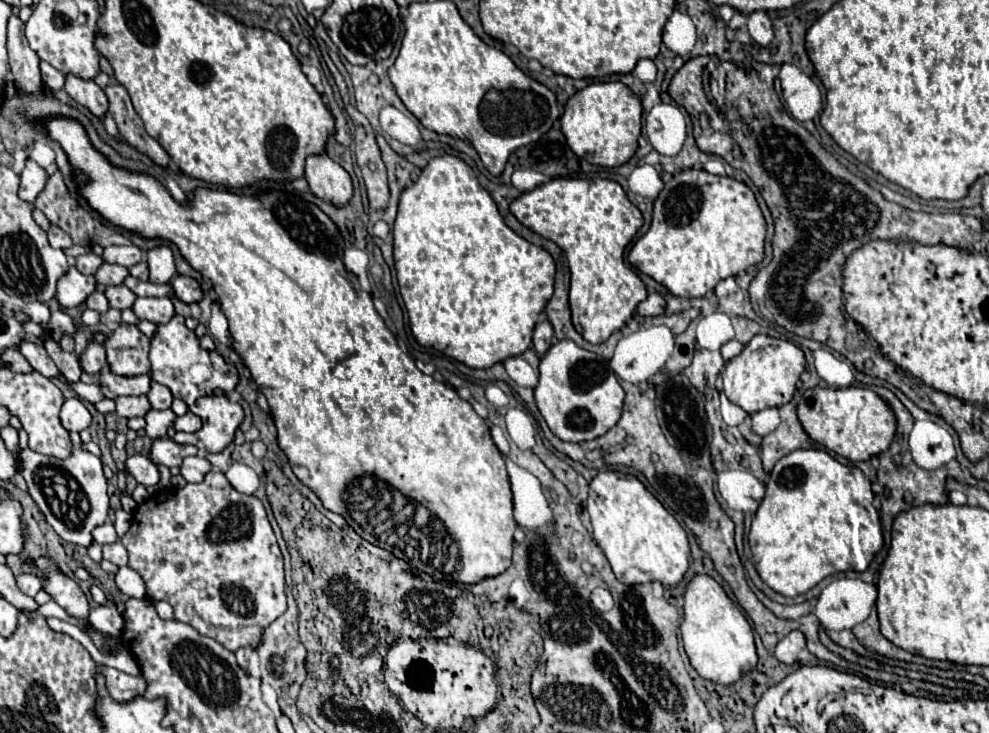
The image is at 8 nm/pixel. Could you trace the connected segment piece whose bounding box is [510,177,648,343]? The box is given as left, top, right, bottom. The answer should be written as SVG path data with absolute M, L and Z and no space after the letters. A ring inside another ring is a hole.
M556 177L536 189L522 193L512 205L512 215L534 233L552 239L564 253L570 265L570 309L572 323L576 331L590 343L606 341L614 331L618 331L626 319L634 313L638 303L646 301L646 285L642 279L624 263L624 249L634 239L636 231L642 227L642 213L632 205L624 189L608 179L564 179Z

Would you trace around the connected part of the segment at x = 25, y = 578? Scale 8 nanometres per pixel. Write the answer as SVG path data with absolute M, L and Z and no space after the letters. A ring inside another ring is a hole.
M22 573L20 577L16 577L16 583L30 597L34 597L42 589L42 579L36 573Z

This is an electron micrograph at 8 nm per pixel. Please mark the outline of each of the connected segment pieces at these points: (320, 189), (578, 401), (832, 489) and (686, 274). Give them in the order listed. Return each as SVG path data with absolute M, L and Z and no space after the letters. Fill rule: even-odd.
M326 155L306 159L306 181L316 197L344 207L354 197L350 175Z
M562 339L556 345L552 345L540 361L540 383L534 389L534 397L536 397L536 405L542 413L542 417L546 419L550 431L556 437L560 437L562 441L584 443L584 441L592 441L592 439L608 433L608 429L612 429L612 425L616 425L616 421L620 419L620 413L622 413L624 389L620 387L612 369L608 369L606 359L602 359L600 355L596 355L592 351L578 347L572 339Z
M796 449L782 457L770 471L766 495L752 519L750 549L760 579L784 597L796 597L810 591L824 577L840 571L862 573L874 555L882 551L880 515L874 507L872 483L858 467L842 465L822 449Z
M682 169L666 179L664 189L654 201L652 225L648 233L632 245L628 261L640 273L662 283L676 297L704 297L720 279L728 279L750 265L762 263L764 239L766 221L754 191L746 183L730 177L718 177L704 169Z

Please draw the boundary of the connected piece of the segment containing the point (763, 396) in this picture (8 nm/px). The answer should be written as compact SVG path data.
M756 335L744 345L742 353L732 357L722 371L724 393L726 397L742 407L748 415L768 409L768 407L782 407L788 403L796 391L796 381L800 379L802 371L806 369L806 359L800 347L786 339L774 339L768 335Z

